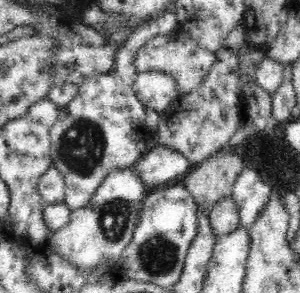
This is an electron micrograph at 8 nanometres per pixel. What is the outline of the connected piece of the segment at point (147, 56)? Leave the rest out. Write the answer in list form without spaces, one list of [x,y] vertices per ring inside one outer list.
[[[182,29],[175,30],[169,35],[160,35],[150,39],[138,53],[136,53],[135,67],[139,73],[160,72],[168,74],[176,80],[179,93],[187,94],[193,87],[203,83],[216,63],[215,52],[208,51],[191,39]]]

